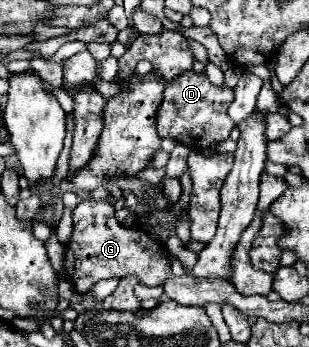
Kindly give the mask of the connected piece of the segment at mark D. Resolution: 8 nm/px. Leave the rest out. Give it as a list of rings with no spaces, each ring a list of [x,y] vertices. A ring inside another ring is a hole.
[[[185,71],[177,75],[165,89],[163,101],[157,109],[157,133],[161,139],[169,137],[175,143],[181,143],[189,147],[191,151],[205,151],[213,149],[219,143],[229,139],[231,129],[235,127],[235,121],[227,115],[227,109],[233,99],[233,89],[227,85],[213,85],[205,73]]]

